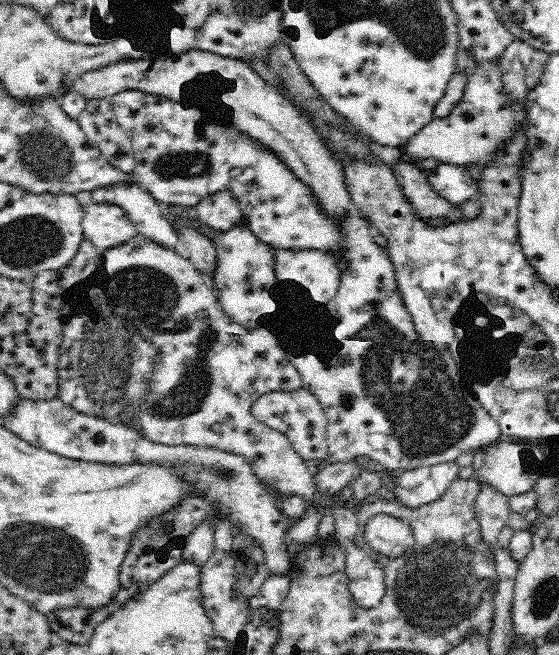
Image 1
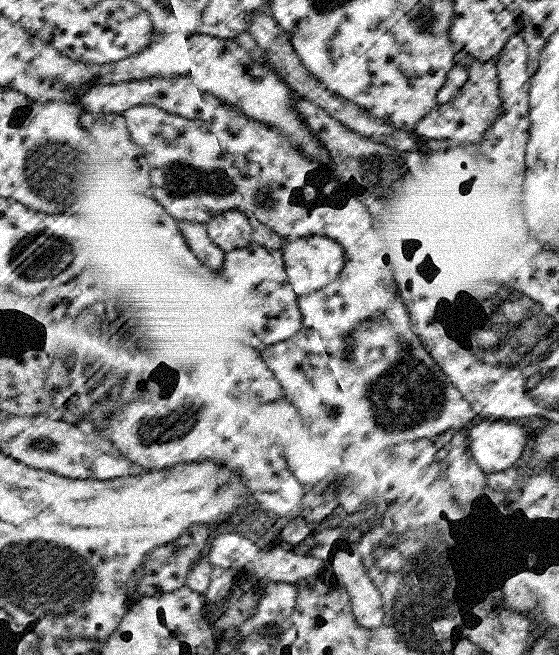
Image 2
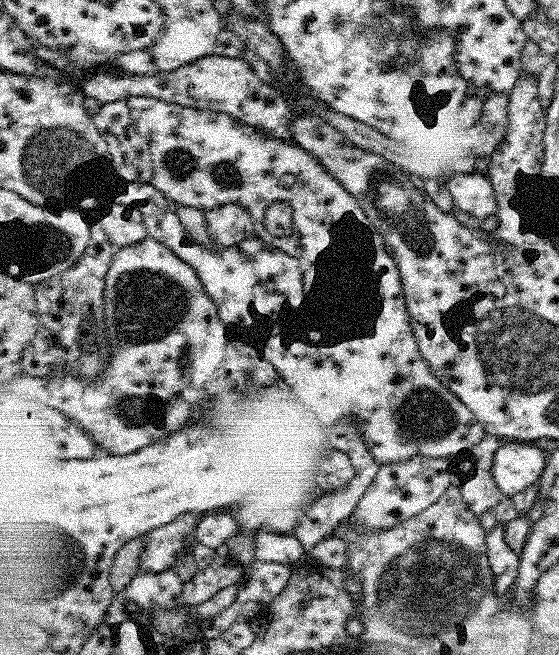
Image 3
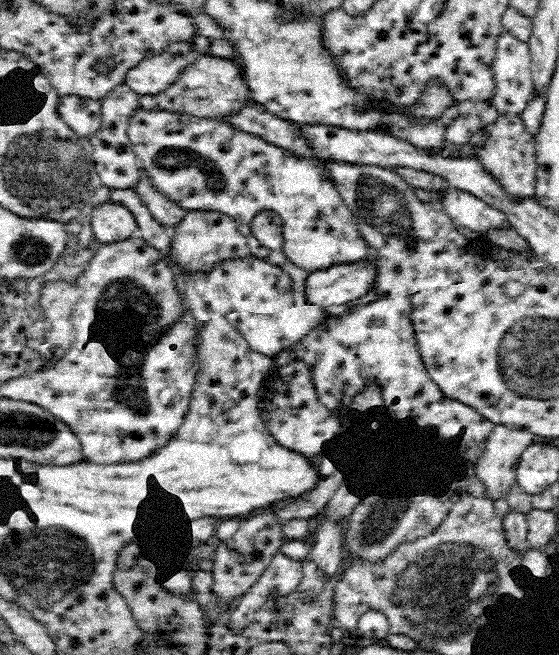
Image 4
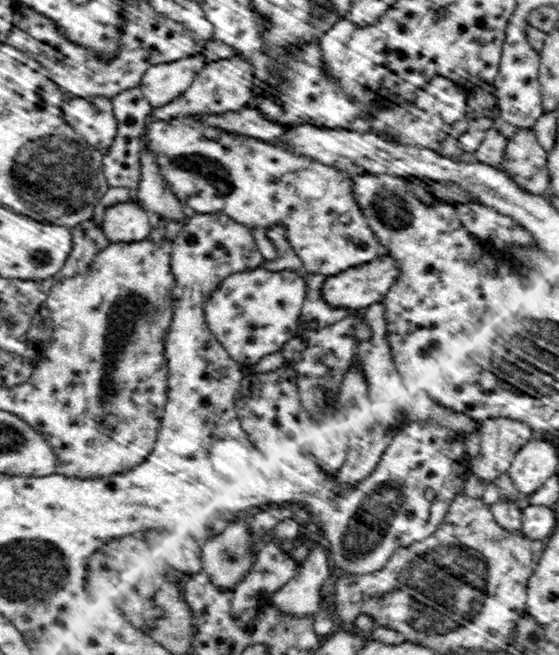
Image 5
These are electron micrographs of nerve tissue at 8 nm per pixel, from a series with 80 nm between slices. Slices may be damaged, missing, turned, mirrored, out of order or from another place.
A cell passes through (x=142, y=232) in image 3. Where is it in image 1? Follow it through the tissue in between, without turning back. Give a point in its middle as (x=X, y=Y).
(x=106, y=226)

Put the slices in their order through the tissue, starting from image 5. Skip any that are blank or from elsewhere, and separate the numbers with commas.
5, 4, 3, 2, 1

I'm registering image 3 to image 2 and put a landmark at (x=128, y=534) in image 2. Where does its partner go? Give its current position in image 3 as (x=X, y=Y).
(x=114, y=514)

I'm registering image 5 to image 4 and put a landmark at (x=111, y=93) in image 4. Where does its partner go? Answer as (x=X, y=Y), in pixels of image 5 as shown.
(x=119, y=95)

